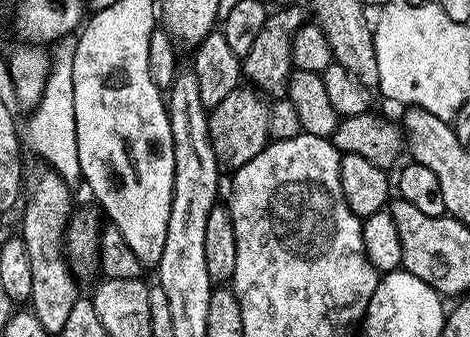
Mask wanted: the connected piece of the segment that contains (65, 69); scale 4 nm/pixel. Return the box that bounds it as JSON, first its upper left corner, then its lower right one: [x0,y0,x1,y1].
[23,34,82,189]

